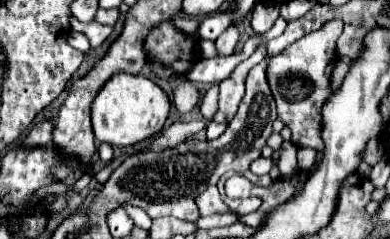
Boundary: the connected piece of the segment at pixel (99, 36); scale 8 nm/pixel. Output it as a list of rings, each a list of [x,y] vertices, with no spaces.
[[[75,17],[71,19],[71,29],[73,31],[81,31],[81,33],[85,33],[87,37],[89,37],[89,41],[91,41],[91,47],[95,49],[95,47],[99,47],[111,33],[113,33],[113,27],[107,27],[107,25],[99,25],[97,21],[89,21],[89,23],[81,23],[81,21],[77,21]]]

